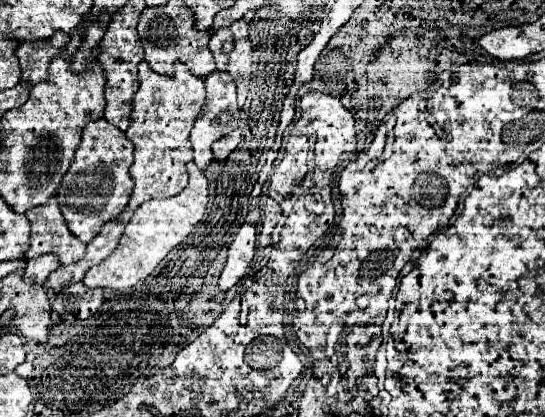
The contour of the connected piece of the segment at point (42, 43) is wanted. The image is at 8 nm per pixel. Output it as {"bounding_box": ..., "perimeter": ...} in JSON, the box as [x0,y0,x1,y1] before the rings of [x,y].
{"bounding_box":[16,32,70,86],"perimeter":[[[56,32],[48,40],[38,40],[32,44],[22,44],[20,50],[16,50],[20,58],[20,68],[22,68],[22,78],[30,80],[32,86],[42,82],[48,72],[50,60],[68,44],[70,36],[64,32]]]}

